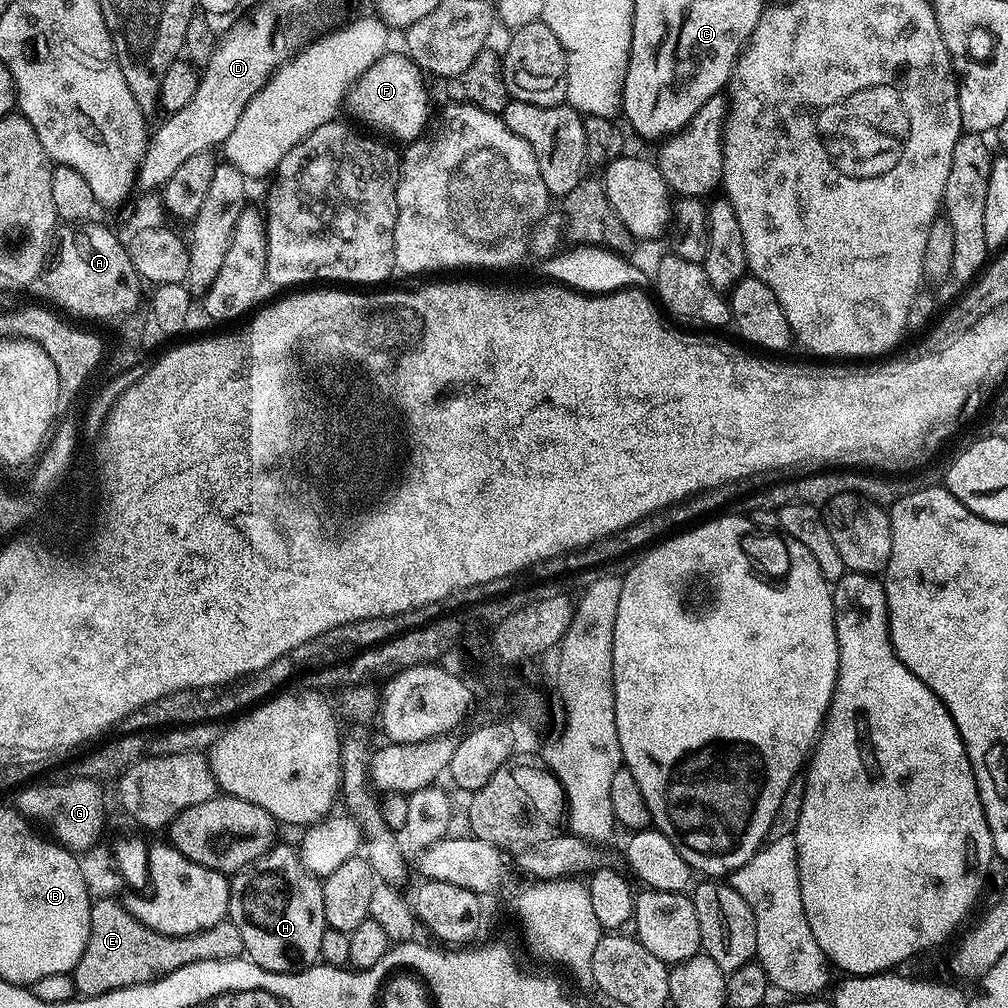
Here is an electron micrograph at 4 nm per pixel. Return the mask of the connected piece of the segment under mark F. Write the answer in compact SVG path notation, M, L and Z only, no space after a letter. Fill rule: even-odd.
M395 50L389 51L352 83L346 97L346 112L348 108L349 114L357 120L357 125L365 124L360 126L365 129L373 128L368 130L389 141L417 140L424 135L433 115L432 108L428 105L427 82L429 83L425 73L421 72L419 66L408 55L400 53L399 56Z

